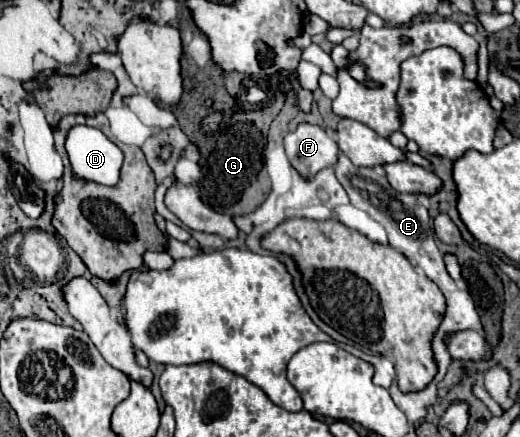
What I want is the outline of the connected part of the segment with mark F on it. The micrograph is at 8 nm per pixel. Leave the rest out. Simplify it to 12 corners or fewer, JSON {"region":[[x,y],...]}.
{"region":[[330,130],[286,134],[292,168],[306,180],[338,162]]}

